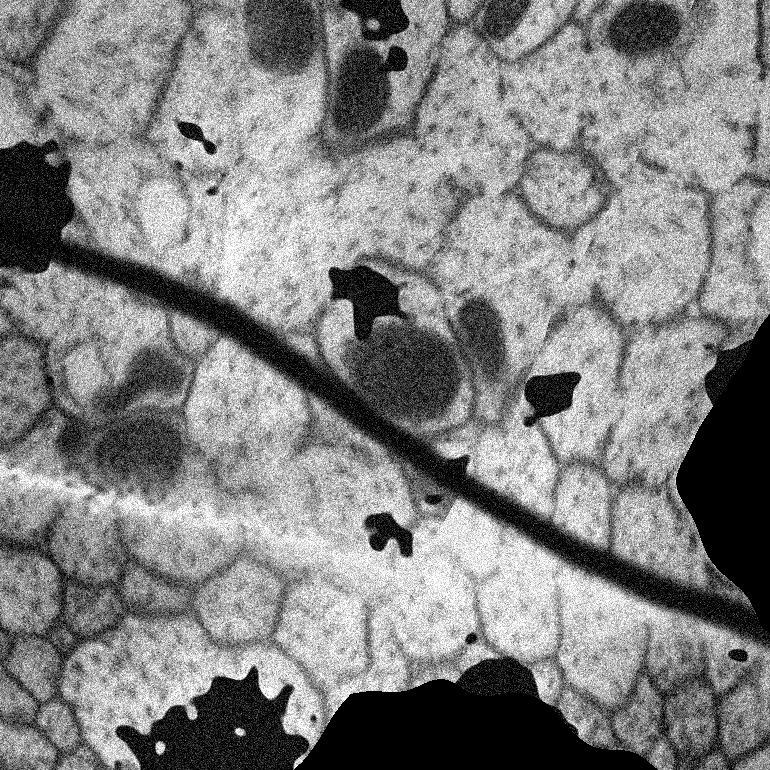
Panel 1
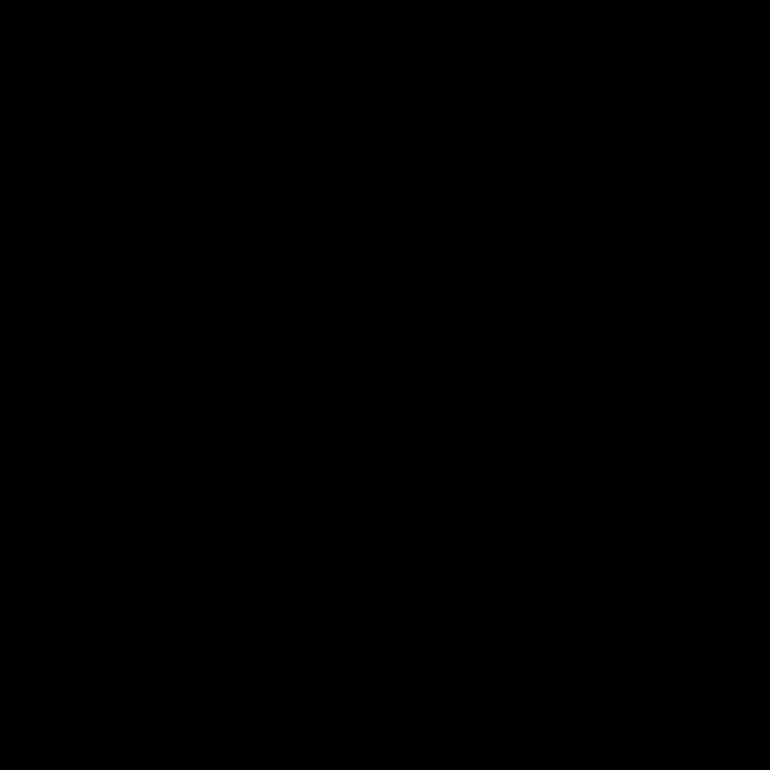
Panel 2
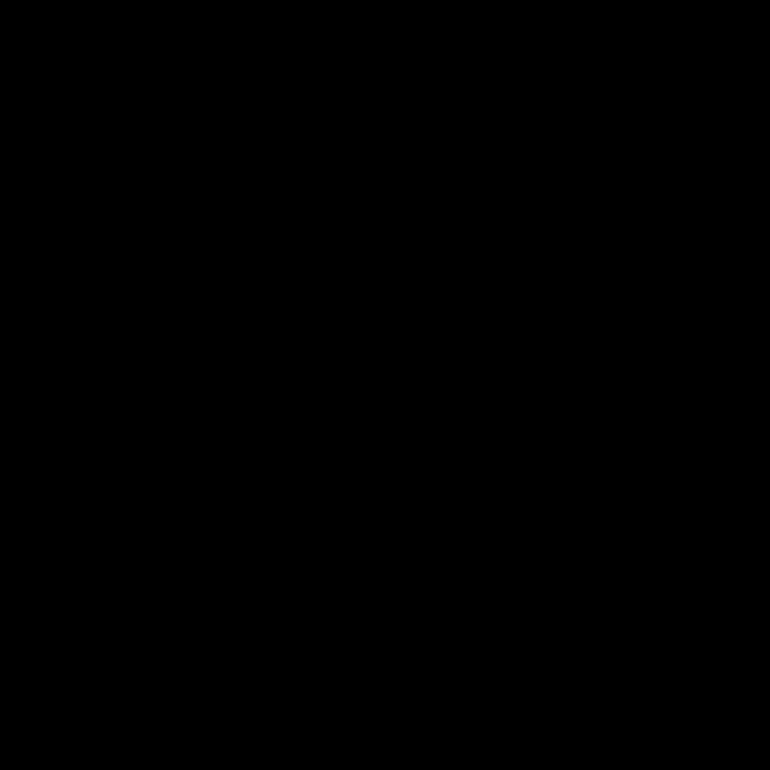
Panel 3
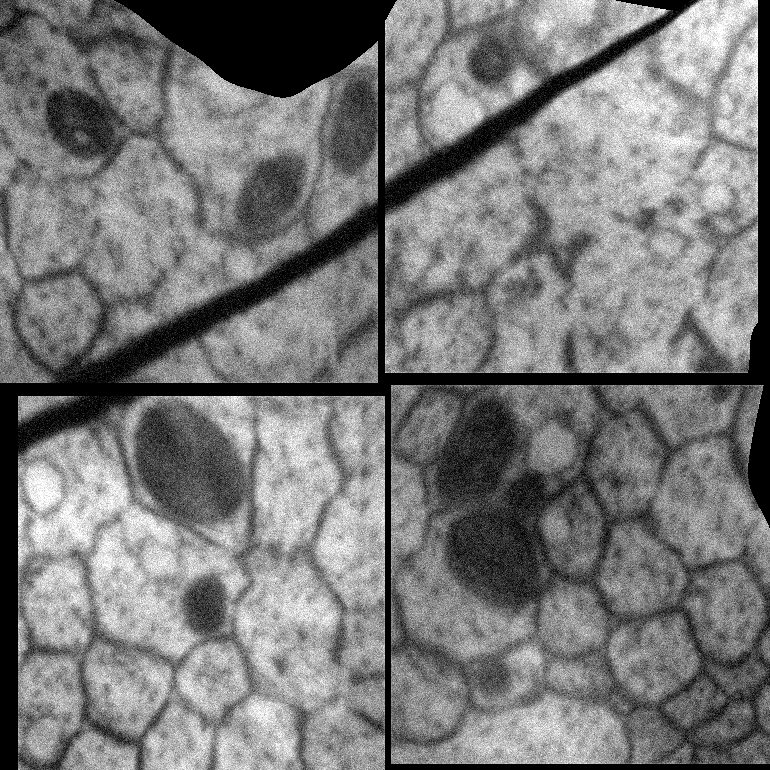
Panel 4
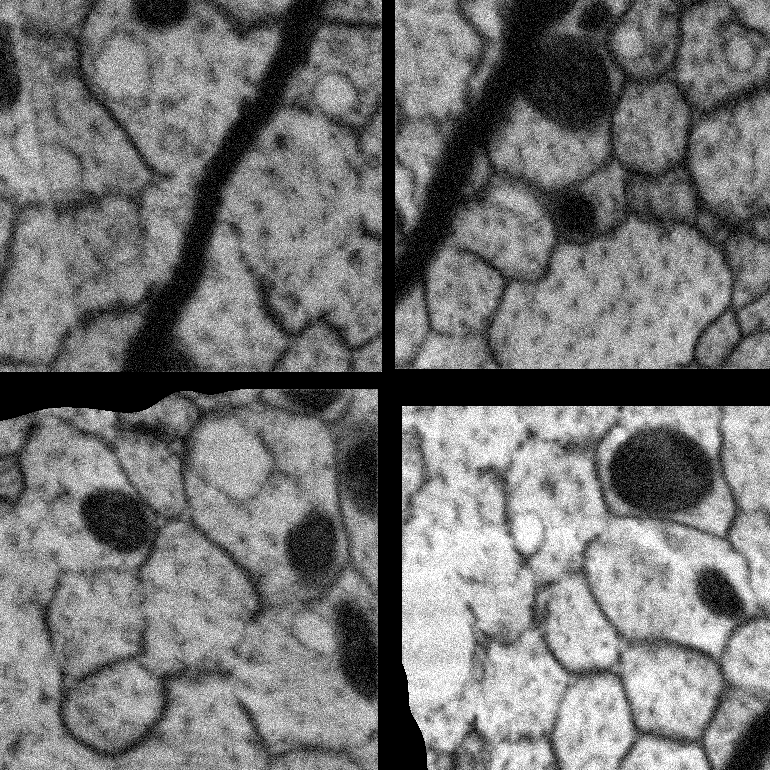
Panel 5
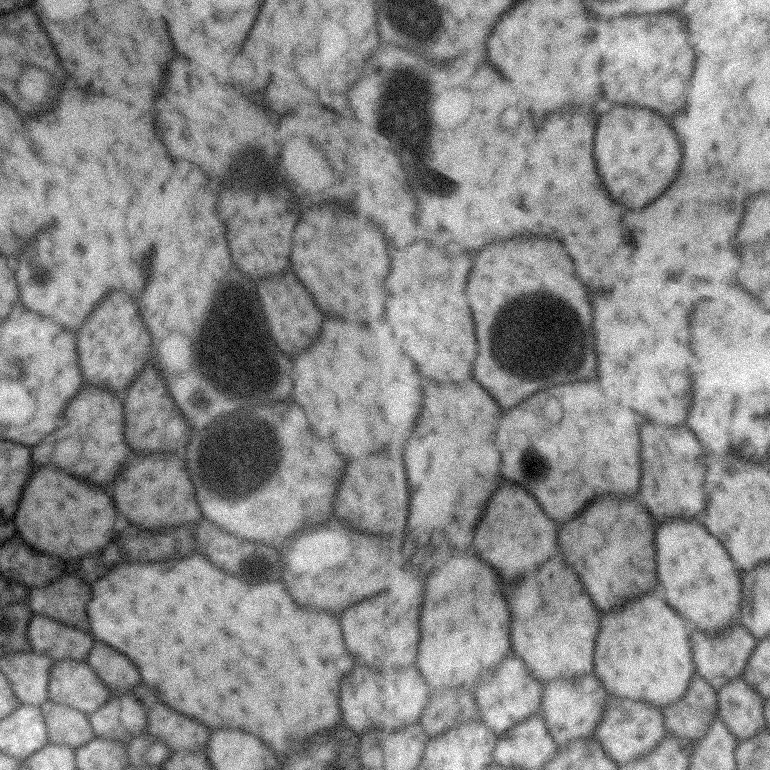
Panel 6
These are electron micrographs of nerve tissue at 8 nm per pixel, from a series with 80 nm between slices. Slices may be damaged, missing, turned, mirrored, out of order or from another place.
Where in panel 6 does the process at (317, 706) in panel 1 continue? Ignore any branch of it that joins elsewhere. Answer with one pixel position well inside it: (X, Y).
(229, 650)

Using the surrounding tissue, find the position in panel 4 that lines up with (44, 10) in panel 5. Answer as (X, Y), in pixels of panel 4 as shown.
(401, 41)

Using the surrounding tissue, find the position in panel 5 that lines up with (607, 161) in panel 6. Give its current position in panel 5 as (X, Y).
(149, 706)

